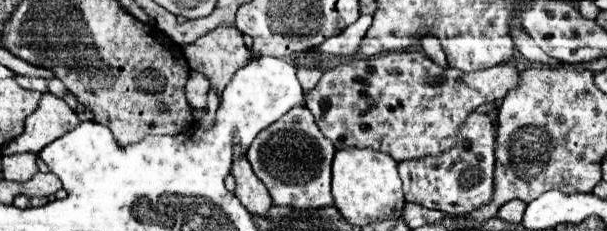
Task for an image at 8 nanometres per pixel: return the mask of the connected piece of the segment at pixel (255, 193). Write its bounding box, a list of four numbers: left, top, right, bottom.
[231,145,271,215]

